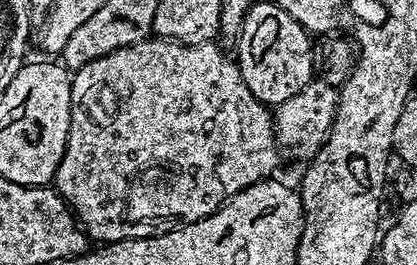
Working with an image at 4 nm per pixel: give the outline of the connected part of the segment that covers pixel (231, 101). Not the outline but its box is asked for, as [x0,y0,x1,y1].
[54,39,280,243]

